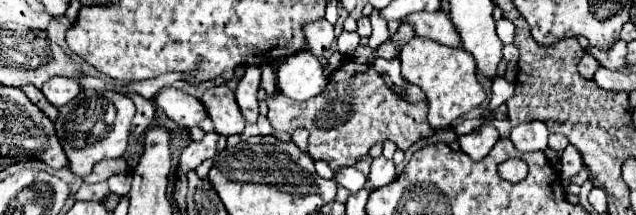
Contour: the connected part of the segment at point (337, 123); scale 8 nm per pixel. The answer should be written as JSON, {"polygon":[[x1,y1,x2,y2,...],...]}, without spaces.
{"polygon":[[347,65,337,69,329,77,327,91,313,99,293,101,281,93,269,99,273,129,279,133,293,133,299,127,307,129,309,147,315,151,315,159,325,161,335,173,341,167,355,165,367,155,369,147,379,141,391,139,401,151,407,151,419,139,431,137,435,129,427,121,427,109,427,101,407,103,397,97,375,69,369,69,367,73,353,73,347,79]]}

